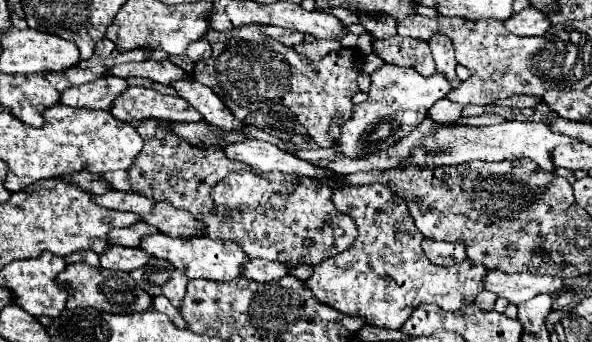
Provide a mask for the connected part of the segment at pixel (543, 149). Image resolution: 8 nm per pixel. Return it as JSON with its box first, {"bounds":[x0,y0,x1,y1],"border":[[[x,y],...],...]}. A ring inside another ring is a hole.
{"bounds":[410,120,576,172],"border":[[[512,120],[512,122],[504,122],[504,124],[496,124],[496,126],[486,126],[486,128],[464,128],[464,126],[450,126],[450,128],[440,128],[436,134],[426,136],[424,144],[418,146],[416,150],[412,150],[410,156],[410,164],[416,166],[458,166],[458,164],[466,164],[472,160],[486,160],[486,162],[500,162],[500,160],[522,160],[528,158],[532,162],[536,162],[542,170],[546,172],[554,172],[554,164],[552,164],[552,156],[548,156],[548,152],[552,152],[552,148],[560,146],[560,144],[574,144],[576,140],[572,140],[570,136],[564,136],[552,128],[548,128],[548,124],[544,122],[520,122],[520,120]]]}

